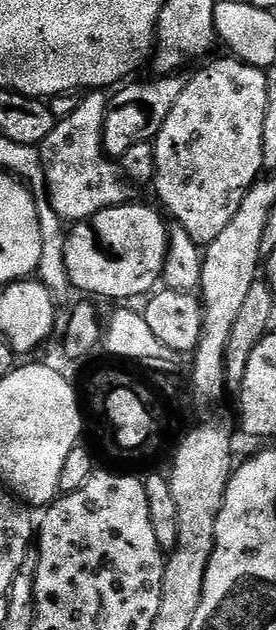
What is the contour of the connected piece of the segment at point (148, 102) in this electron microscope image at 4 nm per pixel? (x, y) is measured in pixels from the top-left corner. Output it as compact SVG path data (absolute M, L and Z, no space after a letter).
M156 76L153 79L153 82L129 81L123 87L125 90L117 98L111 99L104 125L104 151L108 153L109 158L119 160L126 148L134 148L134 144L152 142L162 124L166 124L170 108L178 104L178 96L182 96L184 91L185 79L180 79L180 76Z

